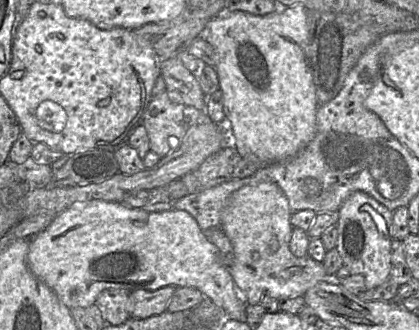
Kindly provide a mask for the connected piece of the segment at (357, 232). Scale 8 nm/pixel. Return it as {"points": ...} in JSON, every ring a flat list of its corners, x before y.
{"points":[[355,191,339,209,337,249,344,267,352,275,362,275,367,288,375,288,391,277,391,226,393,211,363,191]]}

